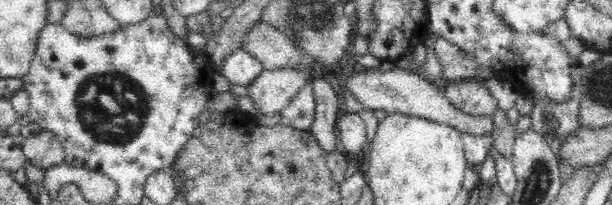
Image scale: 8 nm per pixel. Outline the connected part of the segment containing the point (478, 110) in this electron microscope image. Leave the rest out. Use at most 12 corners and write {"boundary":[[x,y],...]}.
{"boundary":[[483,82],[442,85],[456,108],[492,117],[498,101]]}

